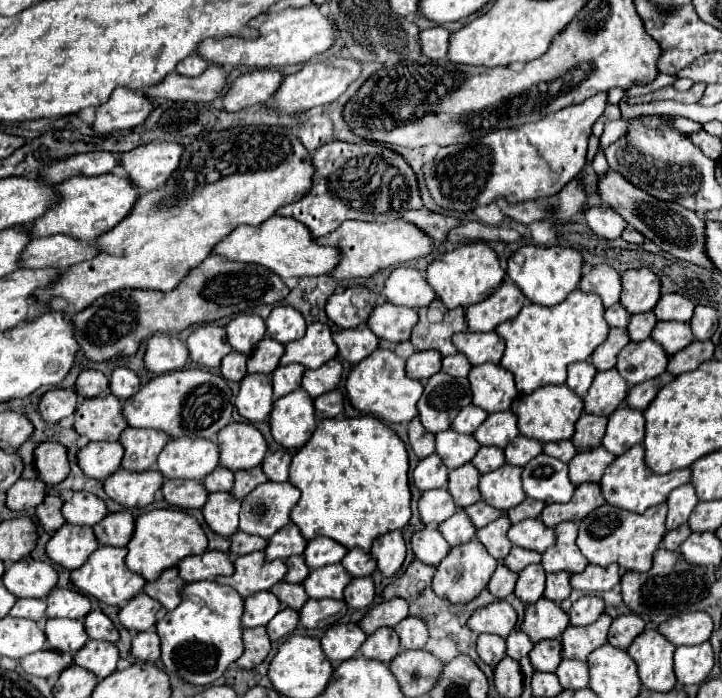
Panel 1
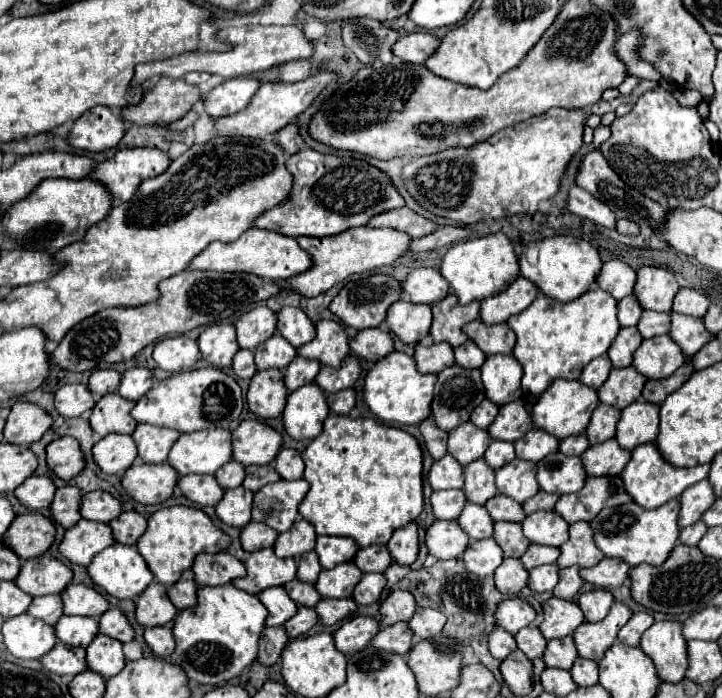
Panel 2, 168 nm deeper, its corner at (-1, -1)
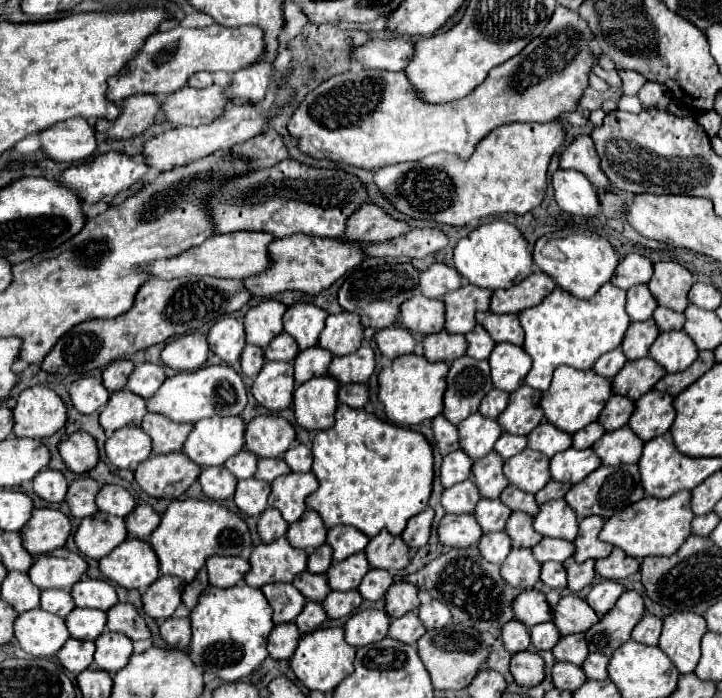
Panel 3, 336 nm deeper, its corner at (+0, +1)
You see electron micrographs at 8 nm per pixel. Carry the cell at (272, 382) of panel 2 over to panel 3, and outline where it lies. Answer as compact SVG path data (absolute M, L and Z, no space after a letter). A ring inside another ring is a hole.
M266 362L252 384L256 402L272 412L280 412L292 404L294 370L286 362Z

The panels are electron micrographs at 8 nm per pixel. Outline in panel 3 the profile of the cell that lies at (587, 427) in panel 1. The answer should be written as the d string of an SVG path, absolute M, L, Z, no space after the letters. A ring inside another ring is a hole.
M612 396L606 402L602 414L598 416L598 424L602 424L606 432L618 430L618 428L622 428L628 422L628 418L632 414L632 408L634 408L634 402L630 398Z

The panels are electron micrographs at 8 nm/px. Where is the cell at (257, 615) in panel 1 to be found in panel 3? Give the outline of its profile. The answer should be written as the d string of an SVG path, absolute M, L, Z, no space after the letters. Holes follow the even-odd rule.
M266 584L262 586L262 592L274 610L272 616L274 624L284 624L294 620L300 614L302 606L306 604L302 594L292 584Z

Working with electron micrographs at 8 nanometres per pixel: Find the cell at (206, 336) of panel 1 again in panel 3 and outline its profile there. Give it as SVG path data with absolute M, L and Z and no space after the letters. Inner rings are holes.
M224 318L216 322L208 332L208 346L226 364L236 364L242 348L246 346L242 322L236 318Z

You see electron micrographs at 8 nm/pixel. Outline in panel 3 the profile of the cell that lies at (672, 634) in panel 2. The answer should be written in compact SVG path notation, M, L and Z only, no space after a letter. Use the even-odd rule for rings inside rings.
M676 612L664 618L658 648L672 660L680 674L694 672L700 658L700 638L706 632L702 616Z

